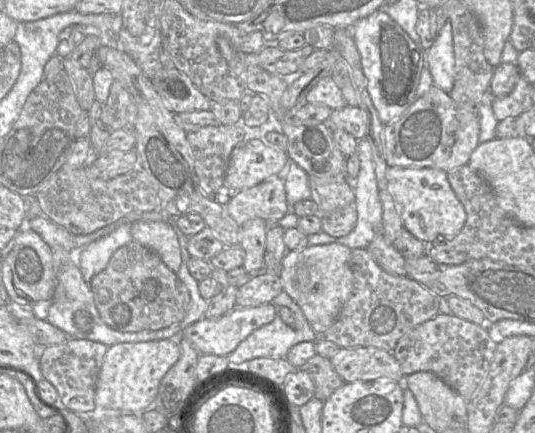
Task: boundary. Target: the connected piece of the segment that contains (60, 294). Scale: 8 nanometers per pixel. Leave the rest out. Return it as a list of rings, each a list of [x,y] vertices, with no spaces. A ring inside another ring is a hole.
[[[169,216],[168,223],[174,229],[181,251],[181,266],[176,275],[183,282],[190,294],[190,306],[185,317],[172,325],[159,330],[142,330],[140,332],[120,332],[109,327],[100,317],[99,312],[95,306],[93,294],[91,292],[89,283],[87,283],[82,276],[80,268],[75,262],[64,264],[57,273],[56,287],[53,296],[50,300],[48,309],[47,321],[66,332],[69,336],[75,339],[87,339],[95,342],[100,342],[106,346],[112,346],[119,343],[130,342],[145,342],[160,339],[177,339],[181,338],[181,332],[190,324],[202,319],[207,309],[208,301],[201,297],[198,289],[198,281],[194,279],[189,273],[187,261],[190,255],[187,251],[187,243],[189,236],[183,234],[176,224],[176,219],[179,216]]]

